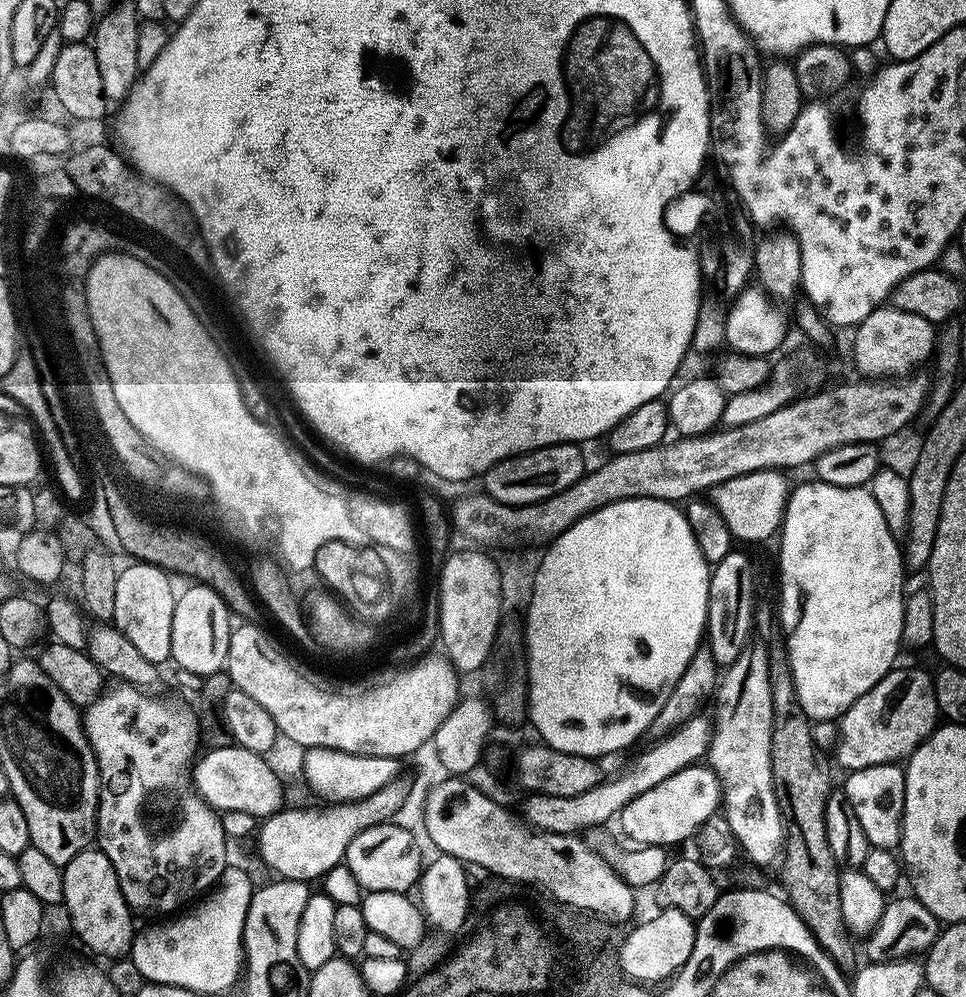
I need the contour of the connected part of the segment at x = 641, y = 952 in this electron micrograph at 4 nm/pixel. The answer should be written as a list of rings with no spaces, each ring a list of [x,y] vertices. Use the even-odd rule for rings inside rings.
[[[665,907],[654,922],[635,925],[618,948],[618,968],[632,980],[664,980],[676,975],[690,958],[696,941],[694,920],[676,908]]]

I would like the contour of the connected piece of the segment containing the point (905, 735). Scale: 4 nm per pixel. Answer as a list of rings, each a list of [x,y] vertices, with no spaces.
[[[893,667],[839,717],[838,743],[834,751],[844,770],[907,761],[912,751],[936,731],[942,713],[933,673],[923,672],[920,668],[900,667]]]

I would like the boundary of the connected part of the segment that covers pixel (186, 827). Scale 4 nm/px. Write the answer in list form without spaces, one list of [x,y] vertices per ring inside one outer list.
[[[125,682],[113,684],[115,684],[113,688],[106,689],[107,687],[105,687],[82,712],[84,737],[88,740],[90,751],[94,754],[98,774],[100,775],[99,795],[96,802],[96,835],[94,840],[100,851],[106,854],[106,858],[110,858],[110,862],[120,879],[120,889],[126,898],[129,908],[137,913],[172,911],[172,913],[175,913],[177,910],[183,909],[189,902],[195,901],[201,894],[207,893],[219,881],[226,867],[224,859],[227,858],[228,847],[230,847],[229,841],[222,830],[222,822],[217,809],[207,803],[204,797],[197,791],[194,783],[194,761],[198,756],[198,753],[196,754],[196,743],[200,740],[200,724],[196,721],[195,710],[187,708],[180,700],[155,700],[148,693],[151,691],[145,690],[143,687]]]

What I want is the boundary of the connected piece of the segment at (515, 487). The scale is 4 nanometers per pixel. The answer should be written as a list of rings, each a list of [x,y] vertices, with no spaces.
[[[551,444],[533,452],[523,452],[521,456],[506,458],[484,473],[483,491],[498,502],[515,508],[554,498],[554,494],[562,494],[562,490],[574,486],[574,482],[586,475],[582,449],[580,444]]]

